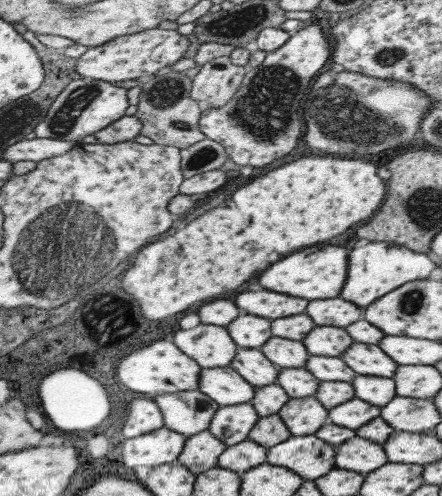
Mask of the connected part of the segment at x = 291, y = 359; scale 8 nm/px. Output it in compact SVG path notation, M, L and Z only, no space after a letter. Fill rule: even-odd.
M269 338L261 346L261 352L277 368L303 368L307 360L307 352L301 342L289 342L283 338Z

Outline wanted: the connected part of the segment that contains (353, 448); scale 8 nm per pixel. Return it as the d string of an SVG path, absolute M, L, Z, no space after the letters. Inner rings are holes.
M363 438L345 440L343 444L335 446L334 454L334 468L345 468L361 474L367 474L387 462L383 448Z

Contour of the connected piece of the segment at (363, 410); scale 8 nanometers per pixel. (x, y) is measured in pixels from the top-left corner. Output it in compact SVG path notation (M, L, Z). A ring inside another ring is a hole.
M351 398L351 400L335 406L333 410L329 410L327 416L327 422L349 430L355 430L355 428L363 426L365 422L369 422L371 418L377 418L379 408L369 406L369 404L365 404L365 402L357 400L357 398Z

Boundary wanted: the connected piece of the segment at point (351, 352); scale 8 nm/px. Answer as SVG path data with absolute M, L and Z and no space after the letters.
M351 344L345 350L343 360L355 374L381 376L381 378L391 378L397 366L377 346L371 344Z

